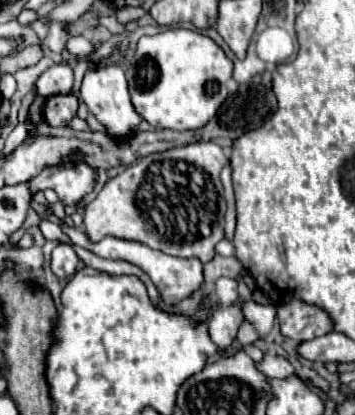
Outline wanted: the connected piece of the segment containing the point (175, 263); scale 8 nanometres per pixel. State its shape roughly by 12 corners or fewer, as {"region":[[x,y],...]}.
{"region":[[47,218],[101,258],[125,260],[149,274],[165,304],[175,306],[203,284],[203,264],[165,256],[147,244],[87,234]]}

